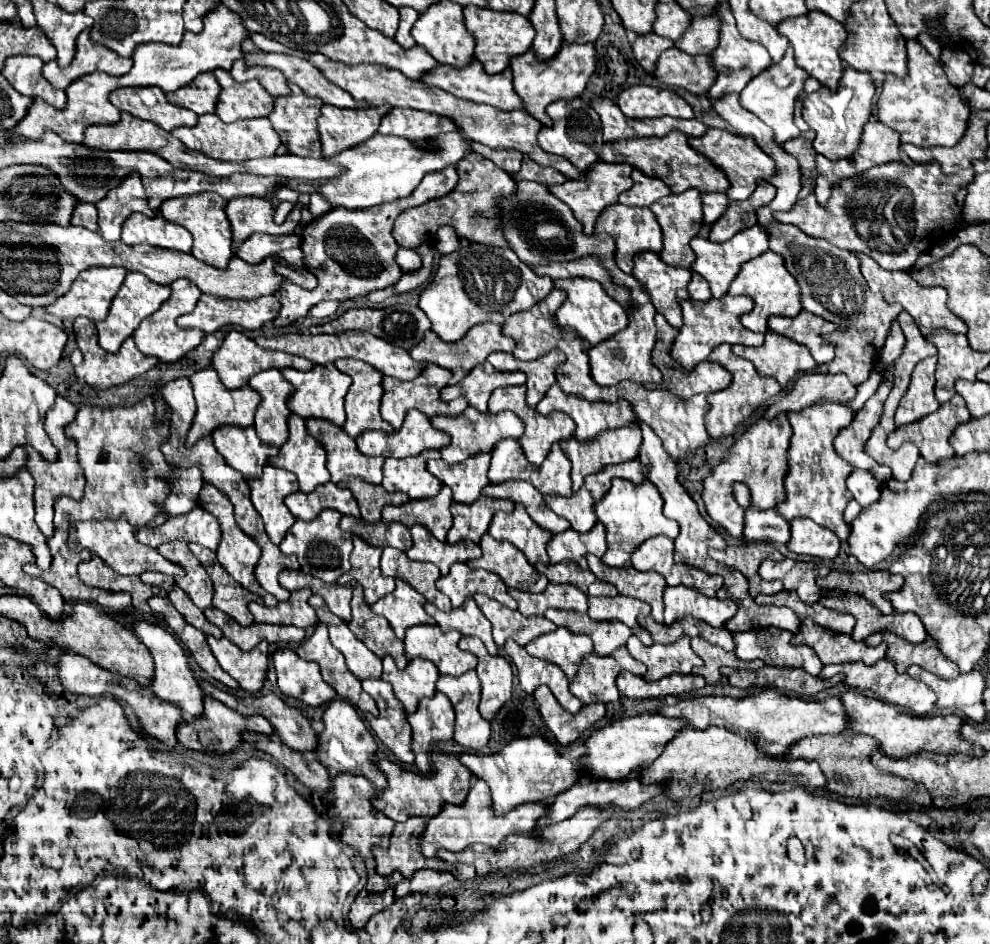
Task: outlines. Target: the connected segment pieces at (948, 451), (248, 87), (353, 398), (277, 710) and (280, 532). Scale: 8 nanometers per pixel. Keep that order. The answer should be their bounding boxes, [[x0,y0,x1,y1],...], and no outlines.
[[888,394,970,462],[214,70,274,122],[336,360,394,438],[202,684,318,752],[248,466,298,544]]

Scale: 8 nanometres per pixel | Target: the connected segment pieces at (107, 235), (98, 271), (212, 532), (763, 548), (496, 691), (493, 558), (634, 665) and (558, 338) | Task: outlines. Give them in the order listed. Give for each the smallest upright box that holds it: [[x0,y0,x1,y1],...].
[[96,174,156,240],[46,268,124,320],[136,506,220,550],[710,542,784,596],[460,636,512,722],[468,534,548,592],[570,646,646,704],[502,288,584,360]]

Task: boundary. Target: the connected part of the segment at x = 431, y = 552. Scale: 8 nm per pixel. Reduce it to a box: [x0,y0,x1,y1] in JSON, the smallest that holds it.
[406,524,476,574]

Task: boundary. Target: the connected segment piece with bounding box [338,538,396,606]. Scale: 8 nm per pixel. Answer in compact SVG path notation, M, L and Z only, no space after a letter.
M354 538L354 550L350 554L352 568L350 572L338 578L340 584L346 584L350 580L360 582L364 586L364 598L366 602L370 602L370 606L396 588L394 578L386 578L380 572L380 556L382 556L382 548L370 546L362 538Z

